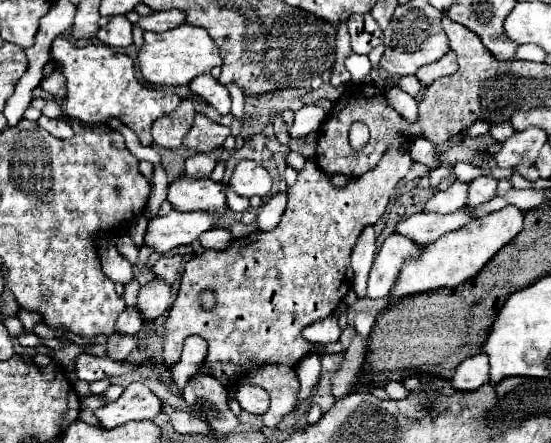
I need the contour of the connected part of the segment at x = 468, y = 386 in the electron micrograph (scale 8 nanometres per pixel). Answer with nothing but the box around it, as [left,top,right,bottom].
[452,352,490,390]

